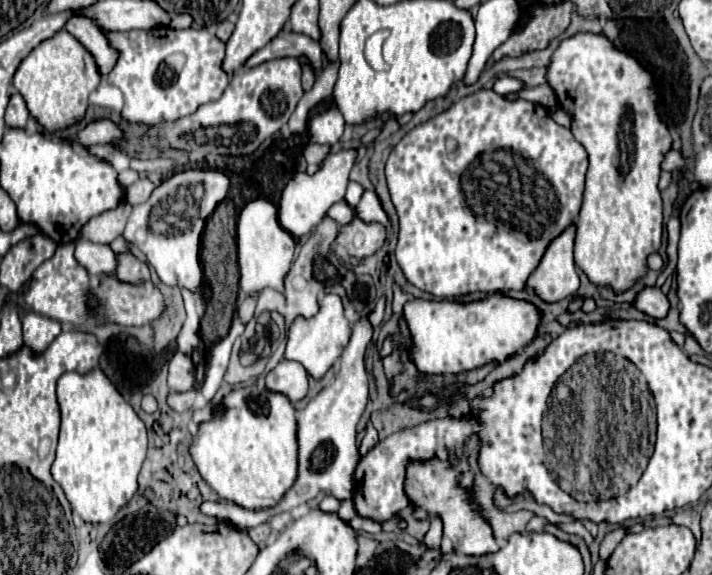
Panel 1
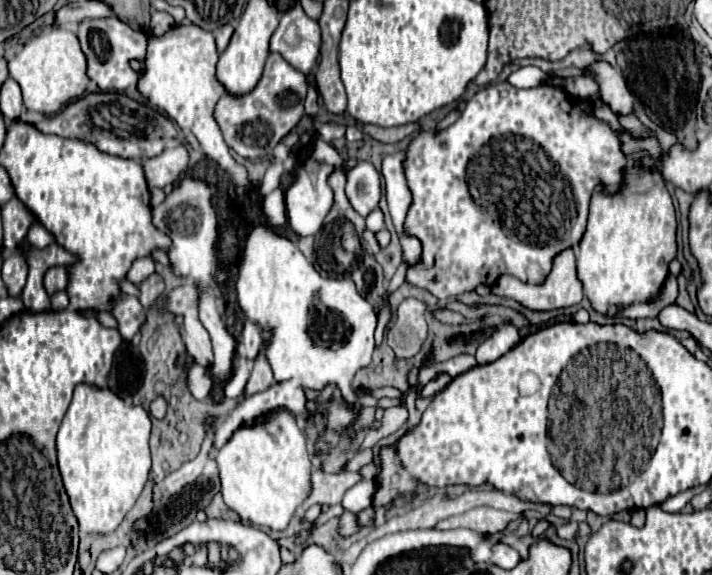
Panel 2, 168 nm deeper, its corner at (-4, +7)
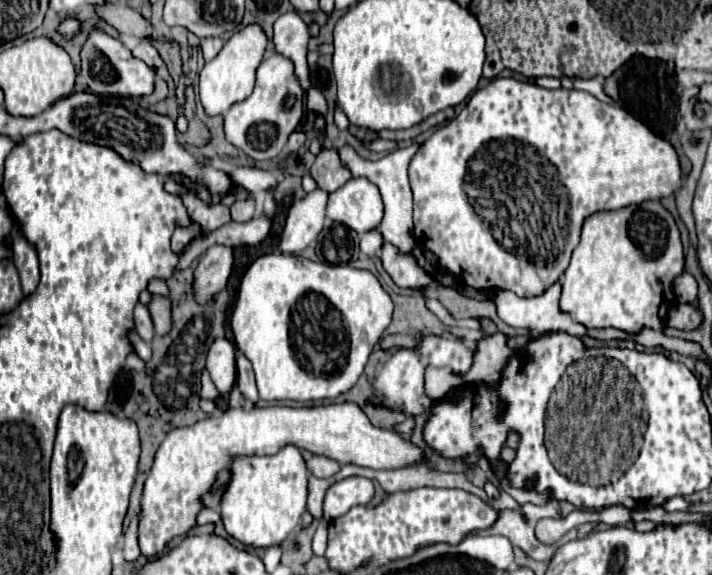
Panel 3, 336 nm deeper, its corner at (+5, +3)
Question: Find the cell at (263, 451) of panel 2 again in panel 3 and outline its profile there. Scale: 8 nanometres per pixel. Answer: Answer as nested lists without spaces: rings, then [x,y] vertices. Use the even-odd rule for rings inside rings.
[[[283,447],[277,455],[237,457],[231,465],[231,483],[221,499],[225,531],[253,549],[281,547],[301,523],[307,505],[307,467],[299,449]]]

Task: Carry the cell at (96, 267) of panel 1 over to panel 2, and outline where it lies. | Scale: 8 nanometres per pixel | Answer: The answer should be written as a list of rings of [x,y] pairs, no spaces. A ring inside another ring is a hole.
[[[140,257],[132,263],[126,277],[128,277],[128,281],[136,283],[136,281],[142,281],[144,277],[148,277],[150,273],[154,273],[154,261],[150,257]]]

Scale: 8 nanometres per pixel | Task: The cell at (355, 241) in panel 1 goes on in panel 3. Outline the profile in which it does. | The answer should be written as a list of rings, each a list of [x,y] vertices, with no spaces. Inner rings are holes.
[[[385,243],[381,249],[381,261],[385,271],[391,275],[395,285],[403,289],[425,289],[433,285],[433,277],[421,269],[413,255],[401,255],[399,249],[391,243]]]

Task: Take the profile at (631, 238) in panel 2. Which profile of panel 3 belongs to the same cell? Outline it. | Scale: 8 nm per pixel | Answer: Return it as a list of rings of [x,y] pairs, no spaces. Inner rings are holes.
[[[659,201],[593,213],[585,219],[581,243],[573,251],[571,265],[561,279],[563,293],[559,307],[587,329],[615,327],[631,335],[637,335],[643,327],[661,331],[669,309],[675,305],[673,281],[683,271],[685,255],[677,223]],[[637,215],[641,215],[641,231],[639,223],[637,231],[633,231]]]

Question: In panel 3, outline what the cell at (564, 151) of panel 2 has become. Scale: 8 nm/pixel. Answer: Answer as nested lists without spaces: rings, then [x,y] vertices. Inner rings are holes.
[[[493,79],[483,89],[477,89],[465,109],[449,121],[445,127],[437,129],[415,153],[409,165],[409,181],[413,189],[413,235],[415,239],[425,245],[429,251],[433,251],[439,259],[439,265],[451,271],[455,277],[461,277],[469,287],[475,287],[479,291],[495,291],[495,289],[509,289],[523,295],[525,277],[523,269],[533,267],[537,279],[543,285],[543,291],[549,289],[553,283],[559,281],[559,277],[565,273],[571,253],[580,242],[581,227],[583,221],[597,213],[597,211],[613,211],[627,205],[637,205],[649,199],[661,199],[669,197],[677,187],[683,185],[683,173],[679,167],[679,159],[675,155],[675,149],[669,141],[653,135],[653,131],[639,119],[635,119],[631,113],[627,113],[619,105],[609,105],[597,101],[593,95],[585,91],[567,91],[567,89],[543,89],[533,83],[523,83],[517,79]]]

